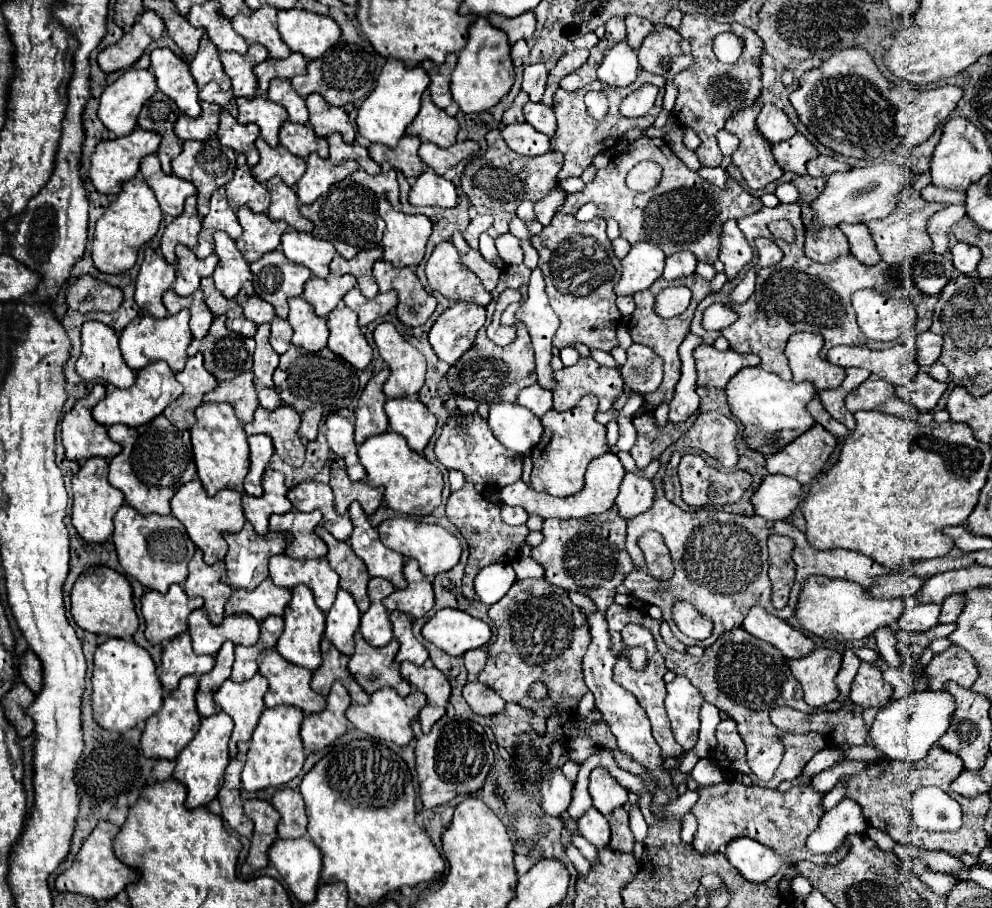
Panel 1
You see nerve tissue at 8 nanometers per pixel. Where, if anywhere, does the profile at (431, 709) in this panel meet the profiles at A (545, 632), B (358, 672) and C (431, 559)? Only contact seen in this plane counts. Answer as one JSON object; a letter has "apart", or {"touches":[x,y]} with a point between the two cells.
{"A":"apart","B":{"touches":[403,678]},"C":"apart"}

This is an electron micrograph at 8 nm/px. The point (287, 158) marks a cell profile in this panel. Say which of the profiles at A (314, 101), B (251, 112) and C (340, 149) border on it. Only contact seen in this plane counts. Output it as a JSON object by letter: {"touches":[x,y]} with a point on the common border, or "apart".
{"A":"apart","B":{"touches":[267,142]},"C":"apart"}

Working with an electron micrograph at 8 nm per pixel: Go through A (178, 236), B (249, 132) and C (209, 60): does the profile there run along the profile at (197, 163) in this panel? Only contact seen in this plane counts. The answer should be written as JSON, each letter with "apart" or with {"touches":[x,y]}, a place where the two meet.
{"A":{"touches":[196,208]},"B":{"touches":[225,145]},"C":"apart"}

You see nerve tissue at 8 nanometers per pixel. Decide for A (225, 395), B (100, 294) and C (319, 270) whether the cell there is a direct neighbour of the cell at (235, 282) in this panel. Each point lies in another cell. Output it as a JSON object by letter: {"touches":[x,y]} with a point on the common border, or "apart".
{"A":"apart","B":"apart","C":"apart"}

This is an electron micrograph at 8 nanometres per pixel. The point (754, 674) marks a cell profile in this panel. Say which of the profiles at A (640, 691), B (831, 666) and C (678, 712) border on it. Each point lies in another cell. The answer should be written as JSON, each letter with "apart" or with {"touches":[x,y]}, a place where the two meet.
{"A":{"touches":[654,640]},"B":{"touches":[802,689]},"C":{"touches":[694,684]}}

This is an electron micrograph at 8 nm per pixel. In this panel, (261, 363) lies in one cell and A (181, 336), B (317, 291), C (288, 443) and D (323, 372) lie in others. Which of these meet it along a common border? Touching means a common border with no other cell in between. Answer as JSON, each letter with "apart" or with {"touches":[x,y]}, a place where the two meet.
{"A":"apart","B":"apart","C":{"touches":[269,409]},"D":{"touches":[274,383]}}

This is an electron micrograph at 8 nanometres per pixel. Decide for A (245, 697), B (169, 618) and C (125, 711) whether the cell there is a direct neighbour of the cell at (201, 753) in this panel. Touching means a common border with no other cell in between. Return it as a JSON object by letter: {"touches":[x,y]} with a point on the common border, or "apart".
{"A":{"touches":[232,729]},"B":"apart","C":"apart"}

